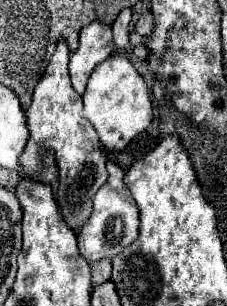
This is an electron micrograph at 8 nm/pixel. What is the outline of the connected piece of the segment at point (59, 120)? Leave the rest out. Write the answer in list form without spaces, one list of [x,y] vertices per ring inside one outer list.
[[[60,41],[52,55],[52,61],[38,81],[32,97],[32,105],[26,111],[30,139],[26,143],[24,153],[18,157],[22,169],[26,173],[38,173],[36,169],[26,169],[26,165],[40,165],[40,153],[52,151],[56,165],[58,165],[58,207],[62,219],[68,223],[70,229],[80,229],[88,215],[92,213],[92,199],[96,191],[106,183],[106,157],[100,149],[98,135],[94,127],[82,115],[82,97],[72,89],[70,75],[68,75],[68,45]]]

